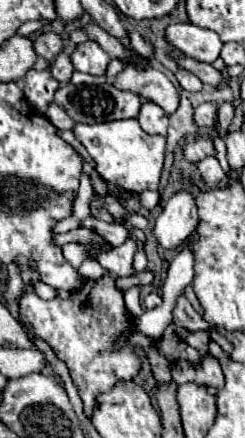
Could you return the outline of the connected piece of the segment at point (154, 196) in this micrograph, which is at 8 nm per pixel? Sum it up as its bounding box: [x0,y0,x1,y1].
[139,191,161,209]

